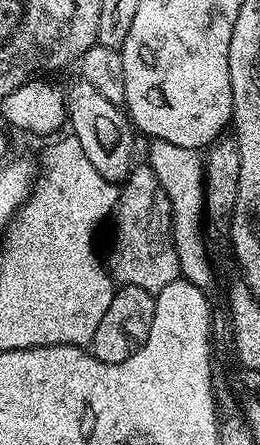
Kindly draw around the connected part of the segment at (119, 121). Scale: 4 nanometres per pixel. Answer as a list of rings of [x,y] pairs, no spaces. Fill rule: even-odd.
[[[76,79],[76,84],[66,89],[67,119],[69,132],[81,142],[81,150],[85,150],[85,158],[108,182],[122,182],[127,179],[133,167],[131,151],[135,148],[136,133],[124,109],[118,104],[109,102],[101,93],[85,79]]]

